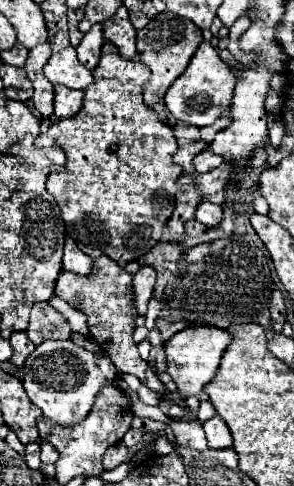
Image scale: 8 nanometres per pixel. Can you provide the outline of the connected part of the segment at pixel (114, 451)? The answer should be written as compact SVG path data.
M123 442L107 448L107 452L103 454L103 468L113 470L115 466L119 466L121 462L127 460L127 454L129 454L129 448Z

